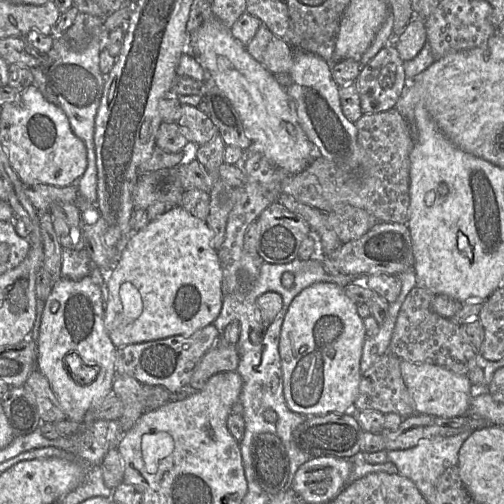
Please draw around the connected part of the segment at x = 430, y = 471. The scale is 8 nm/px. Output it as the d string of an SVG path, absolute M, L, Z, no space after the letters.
M465 431L449 437L428 438L420 441L416 446L409 449L387 451L388 461L382 464L369 464L360 456L355 459L351 459L352 470L346 482L346 486L369 473L399 473L414 482L428 503L433 502L436 493L436 485L440 476L447 468L458 465L460 448L472 432L474 431Z

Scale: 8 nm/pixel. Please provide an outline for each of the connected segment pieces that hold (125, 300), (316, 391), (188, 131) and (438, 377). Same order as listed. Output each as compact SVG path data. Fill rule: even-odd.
M182 205L174 206L130 237L117 266L108 272L104 324L113 345L124 346L182 335L189 337L213 324L222 303L222 269L213 248L213 231L206 221L189 214Z
M317 282L306 287L298 295L296 295L290 303L284 316L278 345L283 376L283 393L289 409L295 413L308 417L325 415L328 413L350 412L353 409L354 401L357 397L361 380L360 360L362 354L362 346L365 338L366 332L363 325L363 319L357 313L357 304L345 294L342 286L333 282Z
M180 104L174 123L180 127L188 141L196 145L207 143L218 132L209 115L188 104Z
M401 360L400 370L417 414L444 418L466 415L475 389L467 376L455 374L437 365L406 360Z

